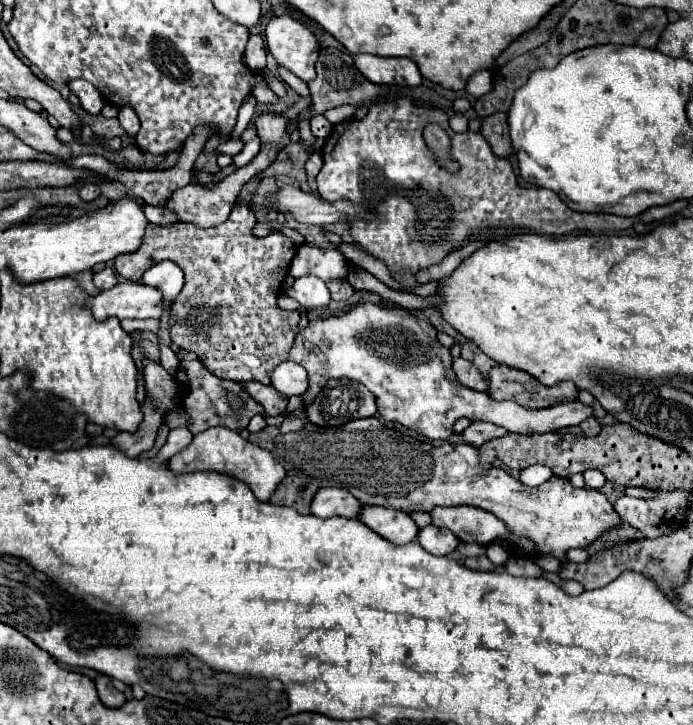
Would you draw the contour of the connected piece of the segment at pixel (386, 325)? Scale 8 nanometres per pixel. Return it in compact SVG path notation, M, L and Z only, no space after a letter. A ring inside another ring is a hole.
M359 303L343 315L309 321L309 325L297 333L291 353L289 353L289 359L303 365L309 373L311 385L309 385L309 391L303 395L305 405L309 405L319 395L319 391L323 389L327 380L331 378L355 379L355 381L363 383L377 397L377 411L383 419L397 421L429 439L451 437L453 425L461 417L471 417L473 421L475 419L489 421L489 423L499 425L499 427L507 429L509 433L517 433L517 435L541 435L541 433L549 433L549 431L559 431L559 429L565 429L571 425L579 425L587 417L593 417L593 407L585 405L581 401L559 403L559 405L547 407L547 409L525 409L515 401L499 403L483 391L475 391L475 389L467 389L465 385L459 385L459 381L455 381L455 373L451 367L451 361L453 361L451 351L437 341L437 329L427 321L419 321L419 317L415 317L413 313L409 313L407 309L397 307L397 305L381 307L375 303Z

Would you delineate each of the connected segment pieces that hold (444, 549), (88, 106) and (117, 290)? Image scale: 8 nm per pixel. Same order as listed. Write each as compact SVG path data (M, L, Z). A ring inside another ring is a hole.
M427 525L419 531L417 541L421 543L421 547L433 555L449 555L451 551L455 551L455 547L459 545L459 539L447 531L447 529L439 529L435 525Z
M75 79L69 83L69 89L71 93L75 93L81 101L81 107L89 113L89 115L99 115L105 101L103 101L103 95L99 93L99 89L95 89L91 83L83 81L83 79Z
M139 281L117 283L113 289L101 291L87 301L95 319L159 319L163 313L163 295L155 287L147 287Z

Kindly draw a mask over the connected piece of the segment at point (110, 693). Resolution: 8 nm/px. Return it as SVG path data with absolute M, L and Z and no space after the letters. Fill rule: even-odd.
M99 675L99 677L95 679L95 687L97 687L99 699L101 699L105 705L117 709L119 705L125 703L125 695L113 687L111 677L107 677L107 675Z

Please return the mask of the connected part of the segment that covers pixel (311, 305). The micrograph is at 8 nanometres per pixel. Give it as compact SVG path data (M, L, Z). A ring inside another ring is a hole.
M303 275L293 281L289 289L281 291L287 297L297 299L305 309L315 309L315 307L325 307L331 301L329 289L325 281L321 281L315 275Z

